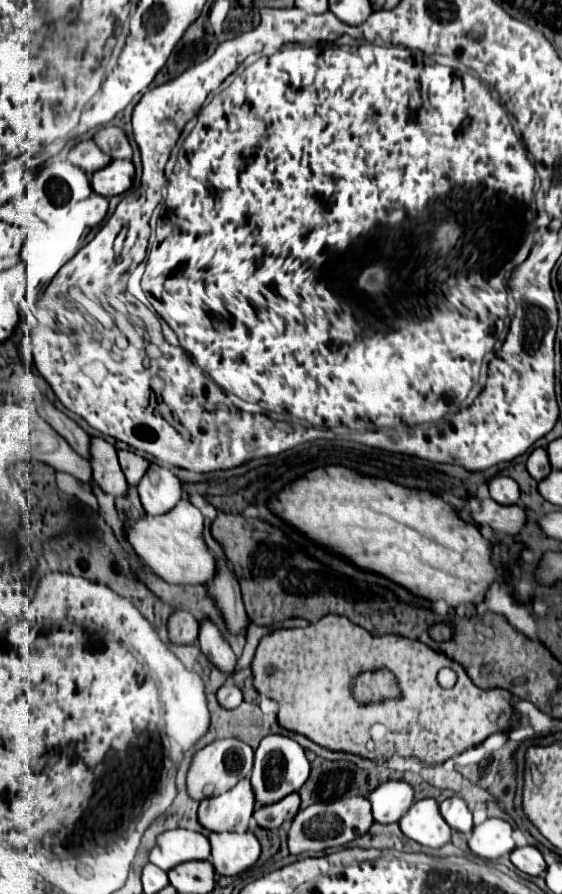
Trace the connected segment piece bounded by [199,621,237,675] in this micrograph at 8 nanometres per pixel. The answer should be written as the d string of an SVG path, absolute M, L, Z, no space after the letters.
M201 621L201 631L199 631L199 645L205 657L225 675L235 673L237 657L231 651L231 645L227 639L221 635L221 631L211 623L211 621Z

